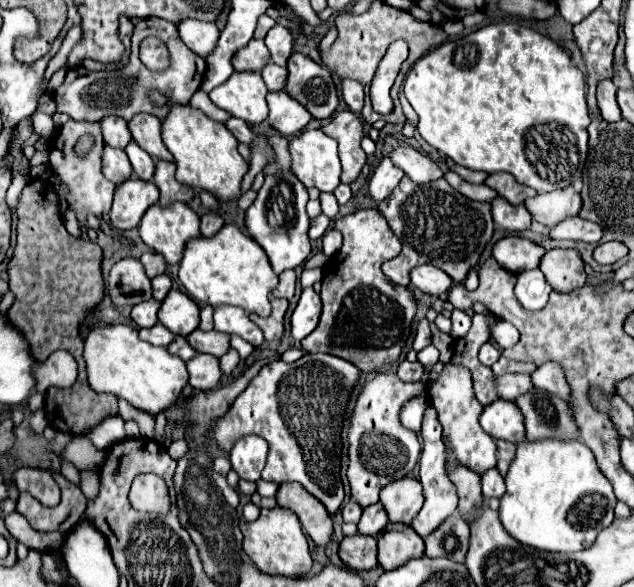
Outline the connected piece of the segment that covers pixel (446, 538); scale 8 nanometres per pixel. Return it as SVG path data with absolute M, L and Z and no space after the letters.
M455 512L441 522L429 536L423 538L425 556L429 558L449 558L453 562L463 562L469 548L469 524Z

